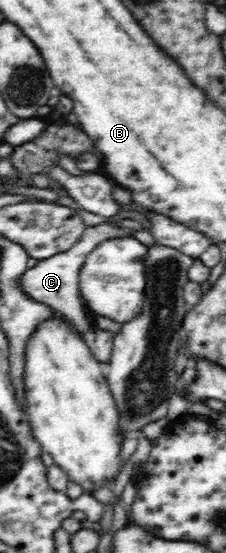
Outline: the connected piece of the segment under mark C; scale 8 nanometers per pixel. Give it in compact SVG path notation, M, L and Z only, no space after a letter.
M108 221L97 227L87 227L83 233L80 241L75 243L68 251L53 255L48 259L39 260L38 264L32 268L27 269L26 273L21 277L21 284L23 292L29 298L47 304L57 314L61 314L69 319L69 323L73 324L75 330L82 335L91 337L94 326L89 323L87 318L87 309L85 303L81 301L79 290L79 273L86 256L103 241L109 239L117 239L119 237L131 237L129 230L123 227L116 226L115 221Z

